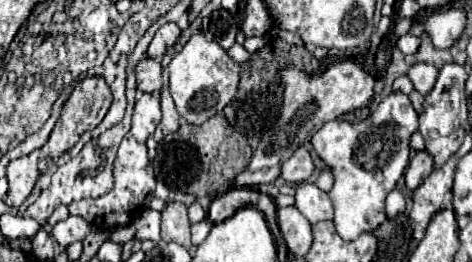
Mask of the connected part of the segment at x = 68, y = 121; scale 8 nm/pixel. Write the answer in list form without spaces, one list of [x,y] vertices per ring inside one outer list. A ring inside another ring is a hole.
[[[92,76],[92,78],[84,78],[82,82],[76,84],[76,88],[72,90],[62,116],[58,118],[58,124],[54,126],[50,140],[48,140],[48,156],[50,158],[60,158],[64,152],[68,152],[86,130],[94,130],[102,118],[106,116],[110,108],[110,88],[106,88],[106,82],[100,76]]]

